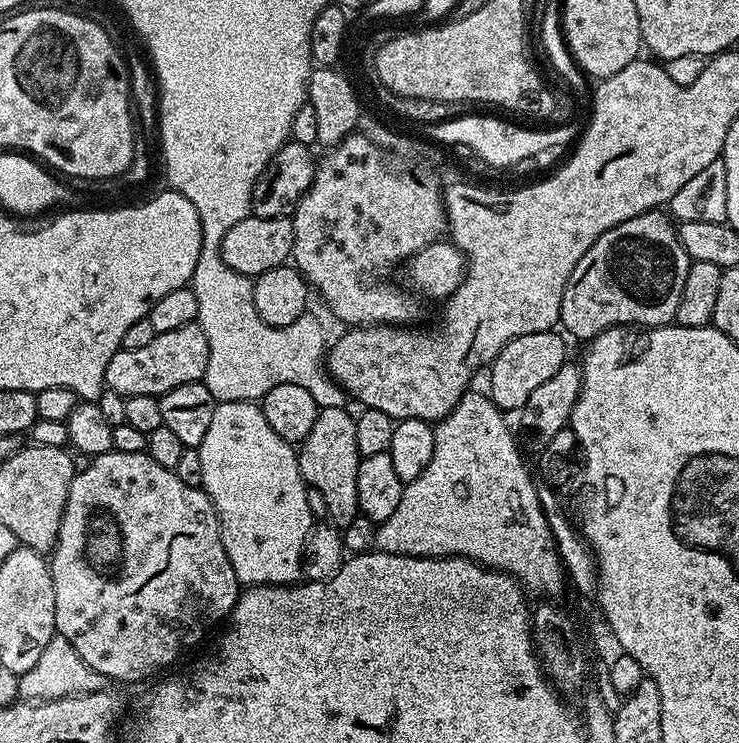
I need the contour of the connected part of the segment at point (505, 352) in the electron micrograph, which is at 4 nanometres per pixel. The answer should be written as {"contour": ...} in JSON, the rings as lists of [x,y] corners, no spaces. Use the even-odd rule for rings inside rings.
{"contour":[[[559,331],[535,332],[534,334],[522,334],[513,338],[501,352],[492,359],[488,376],[487,395],[498,405],[500,411],[505,414],[519,413],[523,408],[526,398],[534,394],[535,388],[542,386],[566,363],[564,356],[568,348],[564,345],[565,337]],[[492,372],[492,373],[491,373]]]}

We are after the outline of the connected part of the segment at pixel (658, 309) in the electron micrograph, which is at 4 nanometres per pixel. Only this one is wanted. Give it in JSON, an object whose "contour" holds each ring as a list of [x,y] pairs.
{"contour":[[[660,210],[643,212],[602,234],[574,266],[562,294],[560,324],[569,337],[577,336],[581,342],[595,338],[607,328],[621,326],[667,326],[676,318],[678,298],[682,298],[682,282],[690,263],[680,241],[677,225],[671,215]]]}

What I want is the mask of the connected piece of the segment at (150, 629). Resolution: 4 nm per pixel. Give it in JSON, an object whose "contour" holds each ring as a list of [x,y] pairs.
{"contour":[[[110,451],[101,456],[93,456],[87,461],[85,468],[81,467],[76,475],[72,477],[70,482],[70,490],[66,498],[66,506],[62,514],[62,526],[60,533],[56,539],[56,546],[50,553],[50,567],[52,569],[52,581],[54,582],[54,594],[56,595],[56,631],[62,638],[66,638],[66,642],[70,642],[70,646],[74,646],[74,650],[78,650],[78,654],[82,658],[82,662],[86,662],[86,666],[90,666],[94,670],[98,670],[98,674],[108,677],[109,681],[116,680],[148,680],[151,676],[159,677],[163,668],[168,668],[183,652],[188,652],[216,623],[227,621],[232,615],[232,607],[236,604],[236,599],[240,597],[242,585],[234,574],[234,566],[230,566],[230,558],[226,558],[226,550],[222,546],[222,534],[220,533],[220,523],[218,522],[218,514],[214,510],[212,500],[204,493],[203,487],[195,488],[194,486],[186,486],[186,482],[182,482],[182,478],[178,478],[178,474],[166,466],[158,466],[158,462],[154,462],[154,458],[148,456],[147,451],[138,454],[126,454],[125,452]]]}

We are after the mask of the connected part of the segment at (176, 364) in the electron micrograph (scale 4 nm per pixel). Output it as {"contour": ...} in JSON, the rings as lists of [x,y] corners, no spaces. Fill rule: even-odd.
{"contour":[[[193,322],[178,330],[156,333],[154,342],[138,350],[121,348],[114,354],[114,358],[110,358],[110,366],[106,366],[104,382],[107,391],[117,392],[119,396],[150,394],[159,398],[178,386],[201,383],[209,359],[210,346],[207,345],[206,334],[198,323]]]}

